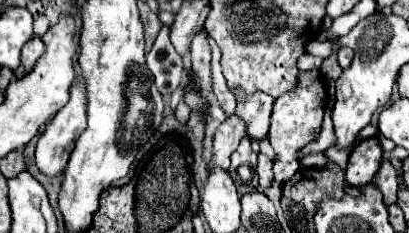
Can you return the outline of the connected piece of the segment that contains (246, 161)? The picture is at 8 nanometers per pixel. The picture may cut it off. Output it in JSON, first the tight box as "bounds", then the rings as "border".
{"bounds":[229,139,253,191],"border":[[[243,139],[239,149],[231,155],[231,167],[229,167],[229,175],[233,177],[233,181],[237,183],[239,191],[247,191],[247,189],[241,189],[243,183],[239,181],[239,173],[237,173],[237,167],[241,165],[249,165],[253,169],[253,163],[251,163],[251,157],[253,157],[253,149],[251,149],[251,141],[249,139]]]}

